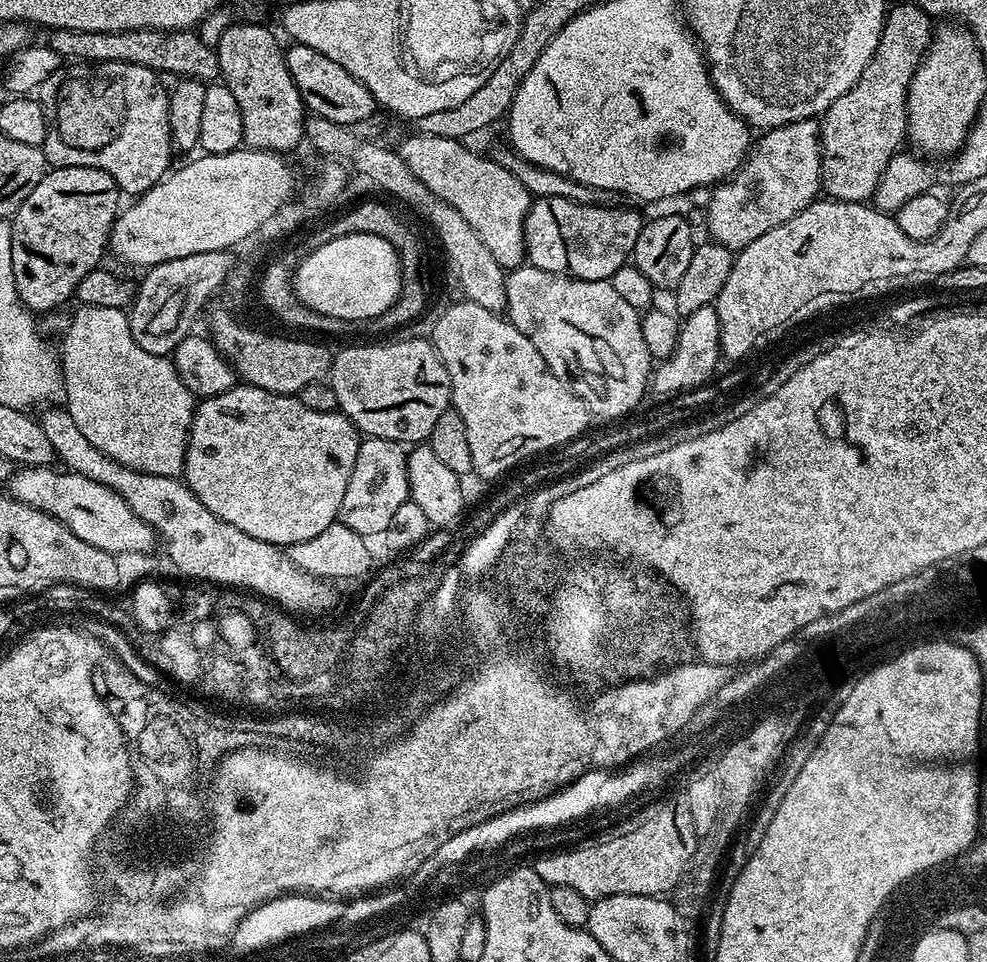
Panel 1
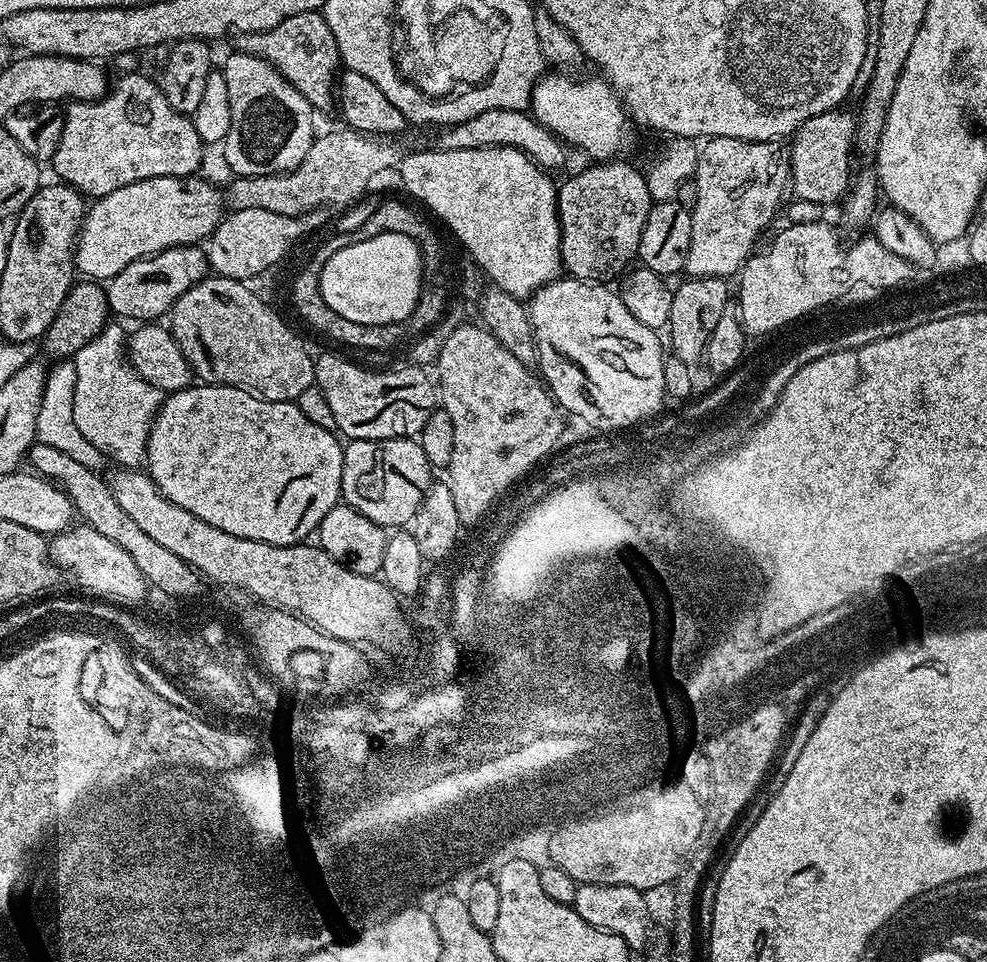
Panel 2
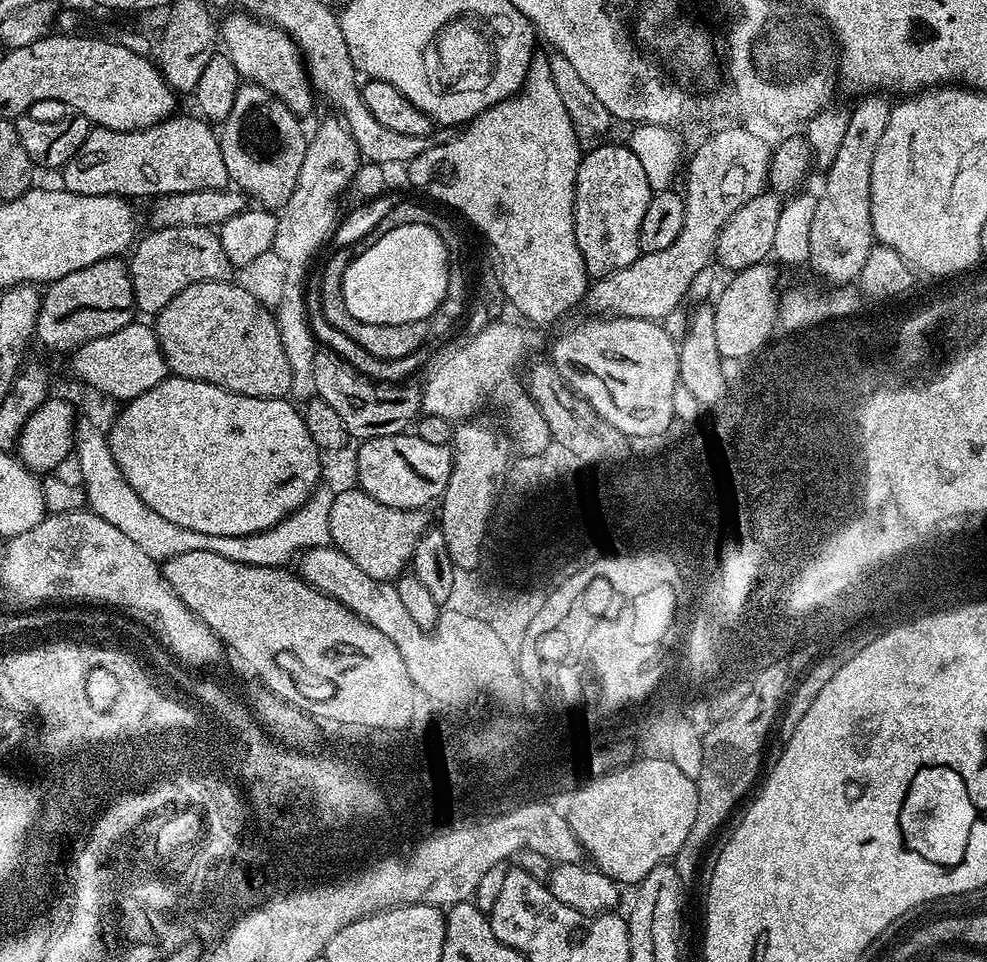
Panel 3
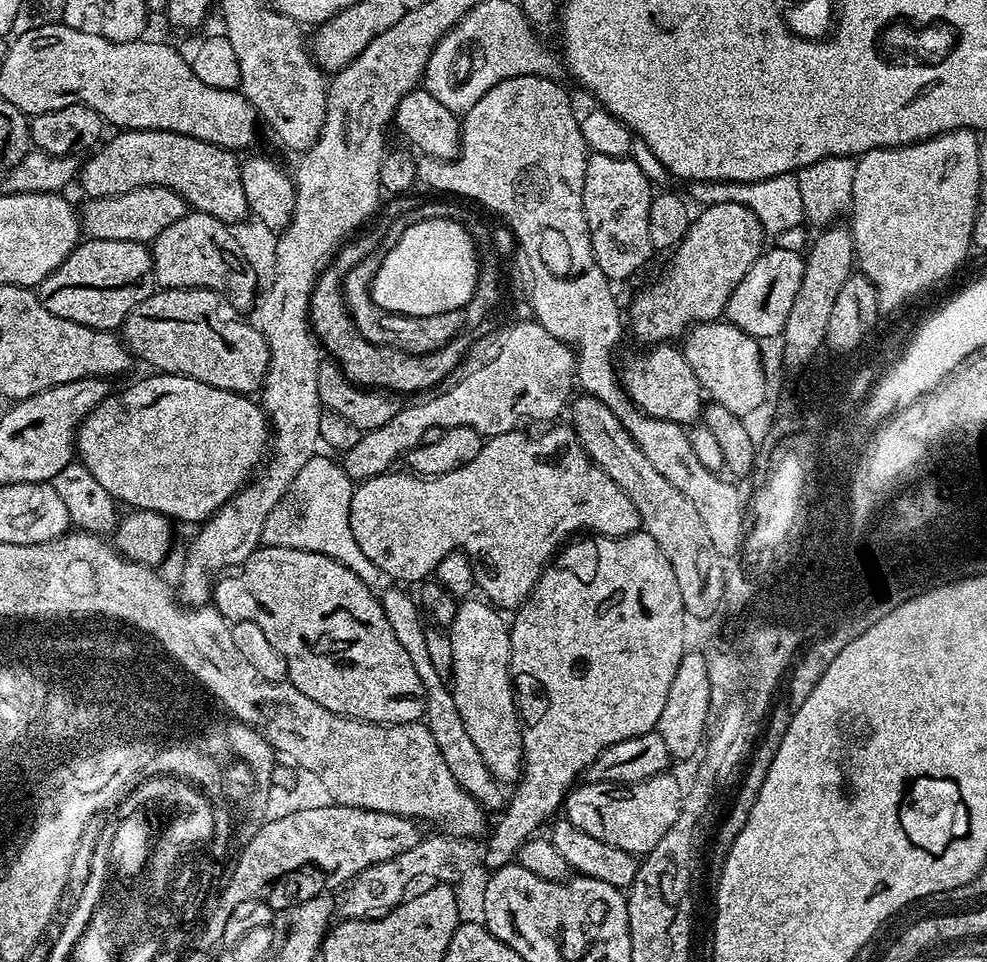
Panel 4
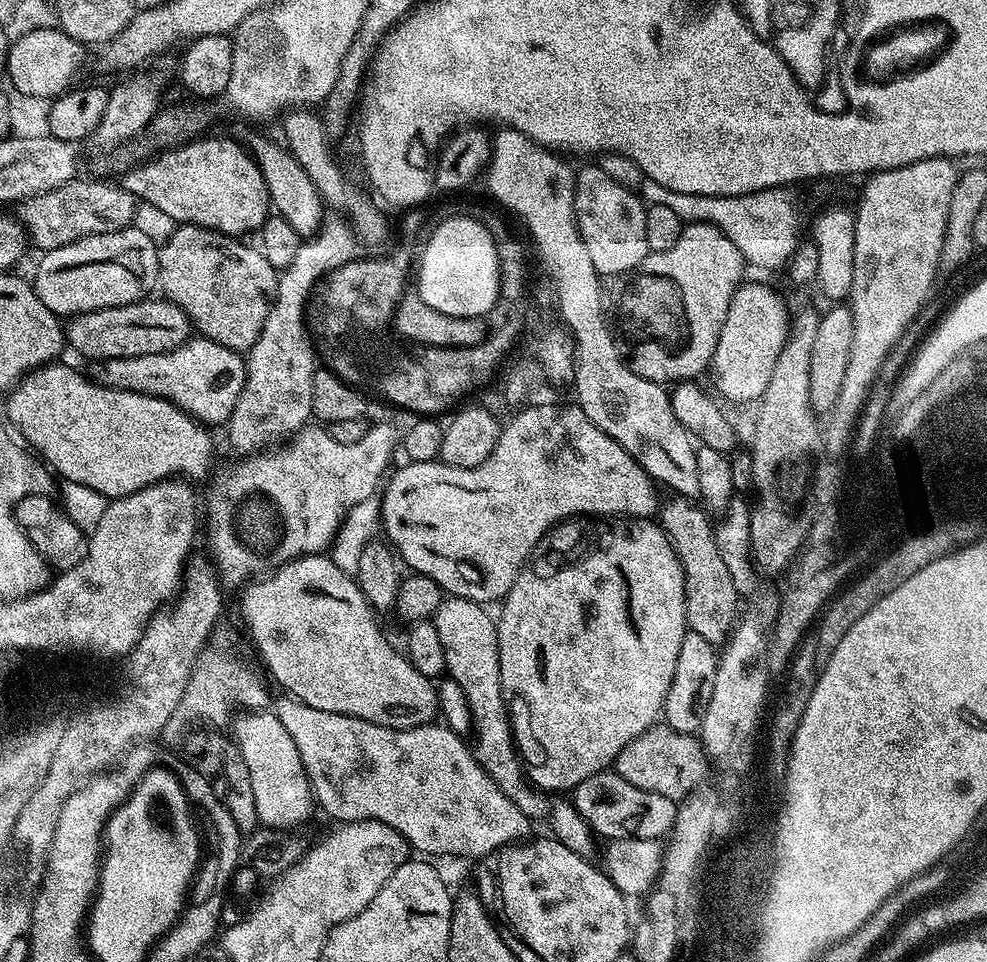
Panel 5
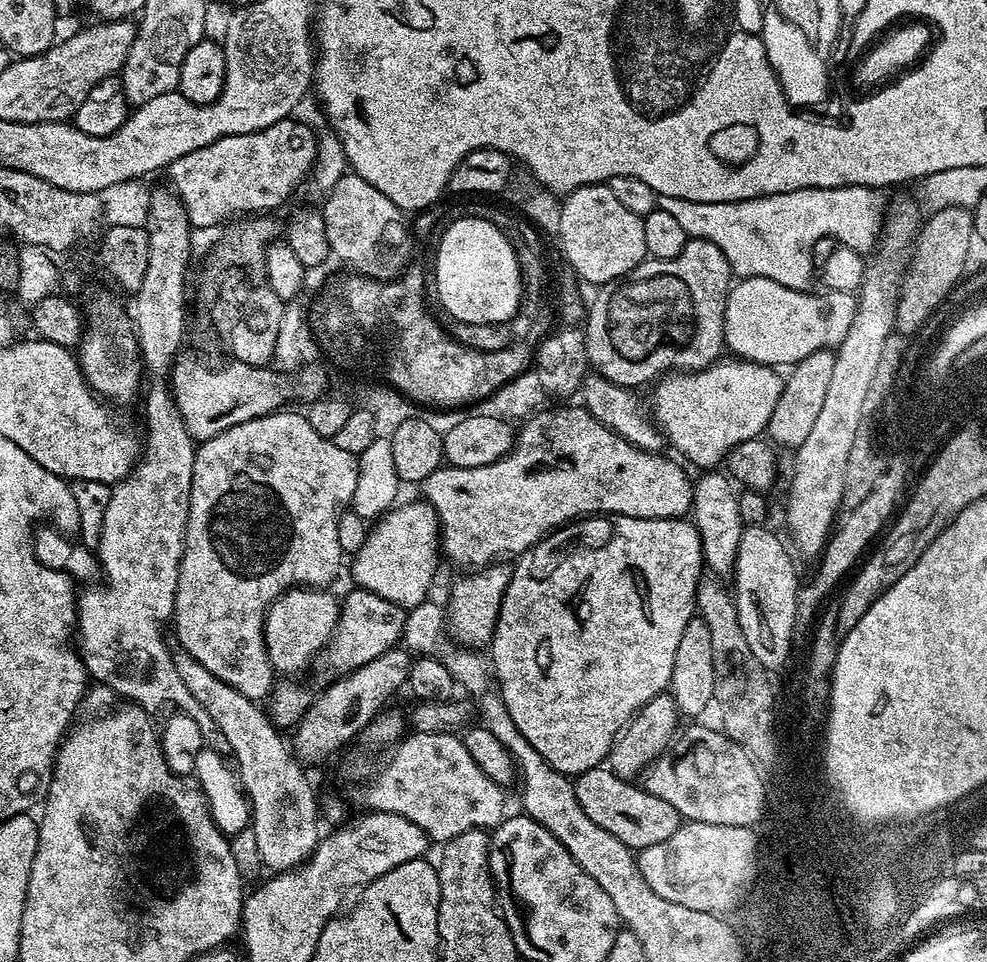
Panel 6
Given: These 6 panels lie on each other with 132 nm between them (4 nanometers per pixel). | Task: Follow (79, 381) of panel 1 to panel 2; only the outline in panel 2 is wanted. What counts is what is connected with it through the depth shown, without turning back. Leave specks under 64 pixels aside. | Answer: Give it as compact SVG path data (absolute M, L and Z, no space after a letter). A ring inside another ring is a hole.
M118 322L106 324L98 335L72 357L75 366L74 422L82 436L109 461L114 460L122 468L138 468L147 457L149 430L163 404L164 394L132 369L126 355L128 336L122 327Z

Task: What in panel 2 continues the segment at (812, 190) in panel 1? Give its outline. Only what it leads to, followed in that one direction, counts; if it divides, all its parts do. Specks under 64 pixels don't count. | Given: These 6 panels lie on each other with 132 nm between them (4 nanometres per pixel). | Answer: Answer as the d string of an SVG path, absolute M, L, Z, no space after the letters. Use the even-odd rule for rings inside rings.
M713 136L703 141L694 175L696 205L691 205L690 254L684 272L689 277L735 277L757 247L756 239L785 203L792 166L790 152L775 140L750 142Z

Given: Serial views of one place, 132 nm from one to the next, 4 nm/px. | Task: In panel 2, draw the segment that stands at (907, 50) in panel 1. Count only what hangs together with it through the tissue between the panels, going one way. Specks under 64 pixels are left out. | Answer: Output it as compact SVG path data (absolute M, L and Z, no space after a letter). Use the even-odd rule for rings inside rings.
M833 110L806 118L790 137L790 192L797 200L829 206L848 195L854 175L852 156L856 139L856 122L851 111Z

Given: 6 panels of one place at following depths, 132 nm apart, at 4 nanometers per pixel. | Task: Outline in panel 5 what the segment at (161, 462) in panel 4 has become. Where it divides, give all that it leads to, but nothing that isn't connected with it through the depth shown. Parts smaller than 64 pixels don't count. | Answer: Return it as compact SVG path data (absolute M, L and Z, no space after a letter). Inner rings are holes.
M53 362L36 368L6 396L7 423L24 435L23 443L61 481L81 483L107 498L119 498L157 484L160 480L179 476L185 481L197 482L213 471L212 436L208 433L211 431L188 412L183 412L178 405L157 396L96 384L83 371L75 372L64 363Z

